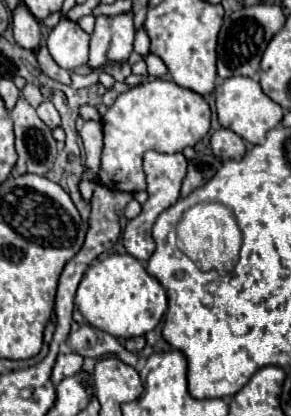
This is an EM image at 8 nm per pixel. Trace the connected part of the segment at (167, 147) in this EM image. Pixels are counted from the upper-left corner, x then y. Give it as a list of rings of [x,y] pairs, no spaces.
[[[154,79],[142,85],[132,87],[130,91],[122,93],[116,97],[114,105],[104,113],[102,117],[102,127],[104,127],[104,151],[102,151],[102,165],[98,173],[98,181],[106,185],[108,189],[114,191],[144,191],[146,181],[144,181],[144,171],[142,171],[142,155],[144,151],[160,151],[160,153],[178,153],[184,147],[194,147],[210,129],[210,105],[202,95],[196,91],[184,89],[176,85],[174,81],[166,79]]]

